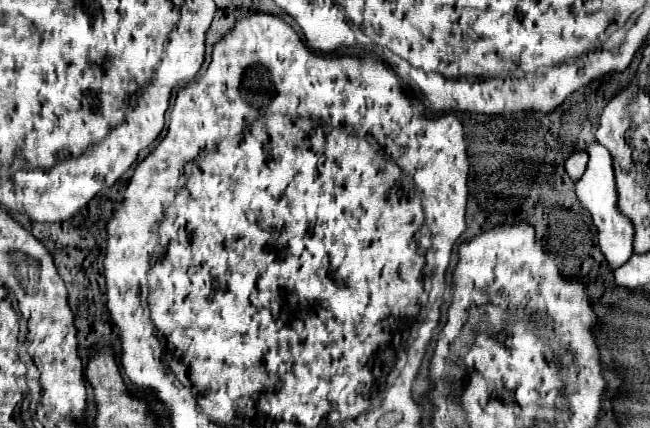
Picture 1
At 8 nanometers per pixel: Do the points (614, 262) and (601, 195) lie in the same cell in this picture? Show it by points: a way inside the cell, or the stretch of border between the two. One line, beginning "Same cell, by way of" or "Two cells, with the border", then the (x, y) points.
Same cell, by way of (609, 228)

